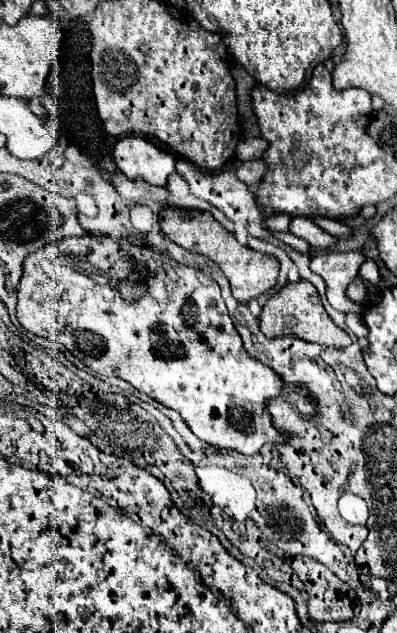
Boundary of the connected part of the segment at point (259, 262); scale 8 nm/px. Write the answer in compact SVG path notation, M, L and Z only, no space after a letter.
M163 207L159 211L159 225L163 229L163 233L177 245L185 247L187 251L193 253L201 253L207 255L209 259L213 259L221 271L225 273L225 277L231 283L231 291L233 297L241 303L247 303L249 299L259 297L261 293L265 293L267 289L271 289L277 283L277 273L279 273L279 261L273 255L265 255L259 251L253 251L247 245L241 245L221 223L215 221L215 217L207 211L195 211L191 221L183 221L179 217L179 211L173 207Z

